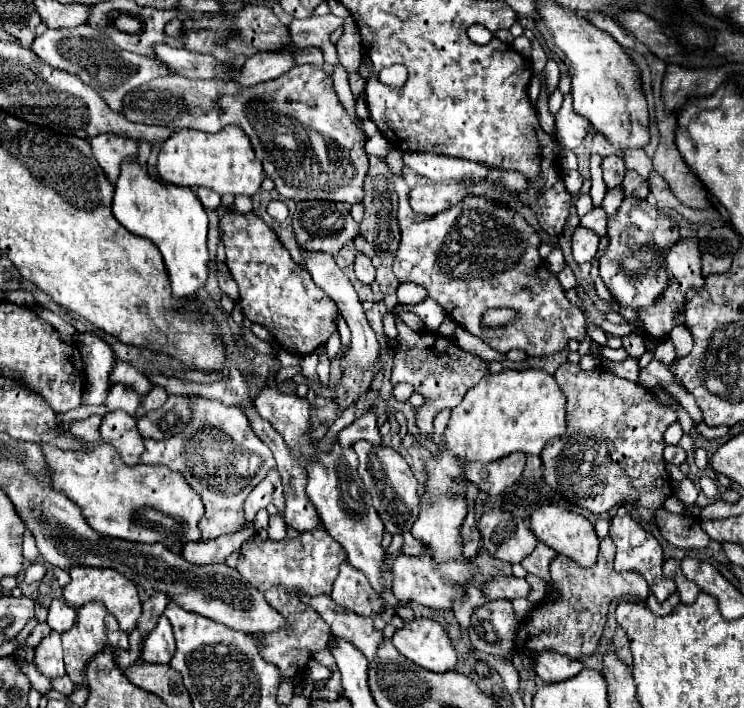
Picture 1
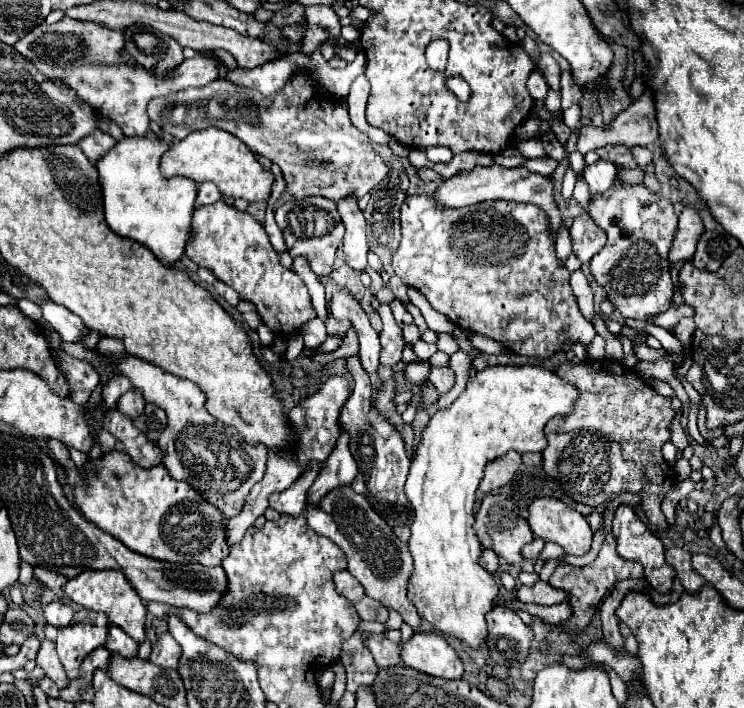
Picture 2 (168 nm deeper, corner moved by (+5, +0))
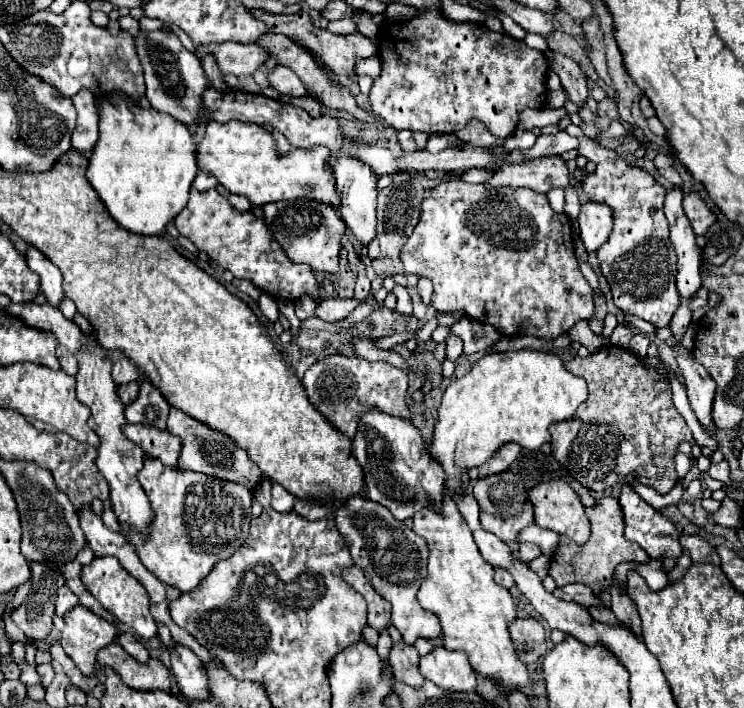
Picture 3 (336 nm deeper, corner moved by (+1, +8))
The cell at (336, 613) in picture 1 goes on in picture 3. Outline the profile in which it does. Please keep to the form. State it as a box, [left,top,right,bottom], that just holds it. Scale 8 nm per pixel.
[390,640,424,690]

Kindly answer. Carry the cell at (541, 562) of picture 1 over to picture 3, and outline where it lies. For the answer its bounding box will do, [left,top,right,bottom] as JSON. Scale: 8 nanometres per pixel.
[518,542,542,562]

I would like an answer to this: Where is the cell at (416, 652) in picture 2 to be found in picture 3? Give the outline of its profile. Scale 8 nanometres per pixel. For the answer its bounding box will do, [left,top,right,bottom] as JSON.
[420,646,476,692]

